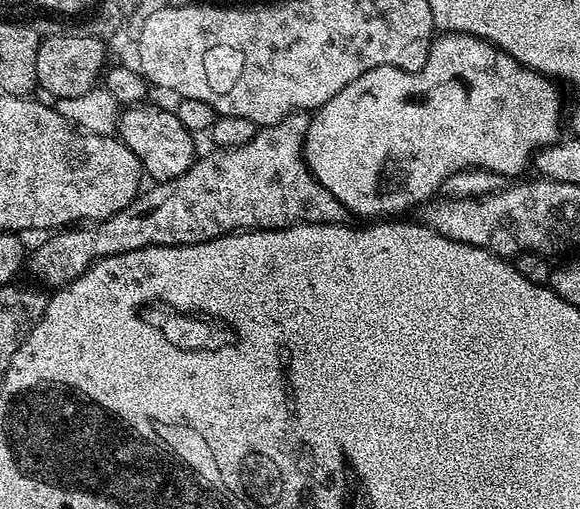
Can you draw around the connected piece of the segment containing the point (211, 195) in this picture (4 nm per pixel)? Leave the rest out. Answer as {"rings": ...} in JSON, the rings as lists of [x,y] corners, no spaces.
{"rings":[[[305,113],[289,114],[276,124],[259,128],[256,136],[252,136],[248,144],[240,144],[240,148],[215,149],[214,154],[206,154],[203,158],[201,155],[188,172],[151,185],[151,190],[143,189],[137,198],[130,201],[128,208],[81,228],[51,233],[47,242],[40,243],[35,250],[33,247],[28,258],[28,270],[39,278],[37,281],[43,287],[61,288],[79,278],[100,259],[136,252],[140,248],[191,246],[221,238],[223,234],[247,230],[283,230],[289,226],[336,226],[345,223],[348,212],[344,204],[340,204],[340,200],[336,200],[336,196],[332,196],[332,192],[328,192],[328,188],[324,188],[324,184],[320,184],[306,167],[302,149],[309,127],[310,118]]]}

